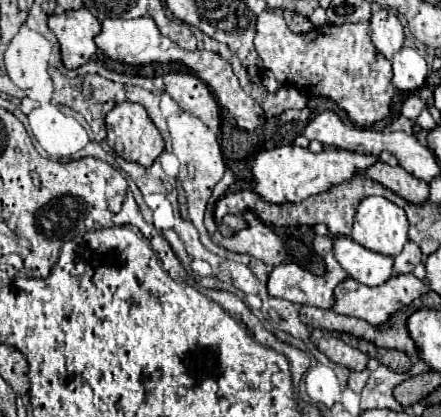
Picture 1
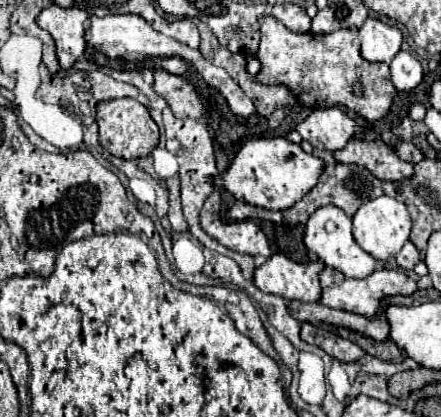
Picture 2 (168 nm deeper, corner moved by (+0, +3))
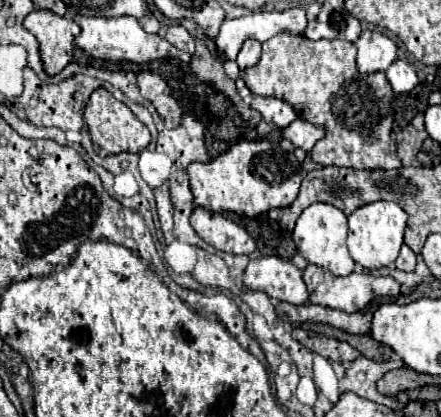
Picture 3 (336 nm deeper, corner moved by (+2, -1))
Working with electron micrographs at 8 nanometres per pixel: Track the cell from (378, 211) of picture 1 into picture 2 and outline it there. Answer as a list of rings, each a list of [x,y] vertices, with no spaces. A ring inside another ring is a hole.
[[[382,195],[382,197],[376,197],[368,203],[364,203],[356,215],[352,217],[352,233],[354,233],[354,239],[356,243],[366,251],[370,253],[376,261],[386,261],[386,259],[392,259],[396,257],[396,253],[402,249],[402,245],[408,241],[410,237],[410,213],[406,209],[404,203],[388,197],[388,195]]]

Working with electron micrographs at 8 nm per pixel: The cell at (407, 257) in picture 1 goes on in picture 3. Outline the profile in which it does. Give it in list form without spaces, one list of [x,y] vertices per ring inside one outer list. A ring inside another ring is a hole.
[[[402,245],[400,255],[398,255],[398,259],[396,259],[394,265],[400,271],[414,271],[414,267],[416,267],[416,253],[408,245]]]

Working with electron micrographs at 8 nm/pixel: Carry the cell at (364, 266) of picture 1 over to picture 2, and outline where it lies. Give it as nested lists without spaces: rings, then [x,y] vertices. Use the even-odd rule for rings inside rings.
[[[324,205],[324,207],[318,207],[308,223],[306,223],[306,231],[304,231],[304,245],[308,251],[316,253],[318,259],[328,265],[328,267],[334,267],[338,271],[342,271],[346,277],[354,277],[354,279],[364,279],[366,275],[370,275],[378,261],[368,255],[366,251],[362,251],[358,247],[358,243],[354,241],[352,237],[352,219],[336,205]]]

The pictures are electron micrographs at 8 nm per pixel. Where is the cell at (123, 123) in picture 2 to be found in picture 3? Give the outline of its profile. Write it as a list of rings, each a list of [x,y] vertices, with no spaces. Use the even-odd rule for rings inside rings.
[[[96,89],[90,95],[90,101],[84,109],[84,119],[88,123],[90,135],[92,135],[92,143],[94,143],[94,151],[100,157],[108,157],[108,155],[116,155],[120,151],[128,151],[128,153],[142,153],[148,143],[150,143],[150,131],[148,127],[144,127],[144,123],[140,123],[136,119],[136,115],[132,115],[132,111],[116,101],[112,97],[112,93],[108,93],[106,89]]]

